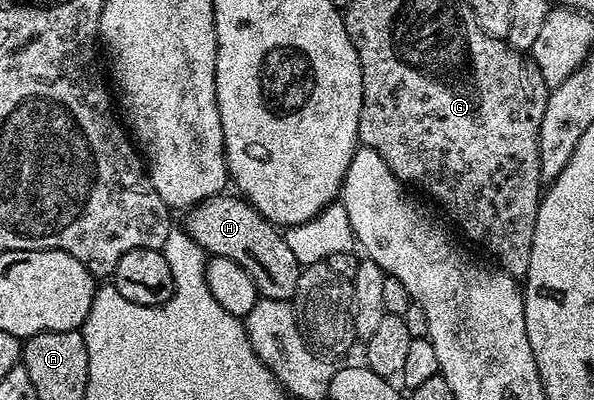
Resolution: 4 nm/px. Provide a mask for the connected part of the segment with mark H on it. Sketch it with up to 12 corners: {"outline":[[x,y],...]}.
{"outline":[[239,195],[193,204],[183,231],[238,262],[265,300],[291,301],[302,263]]}

